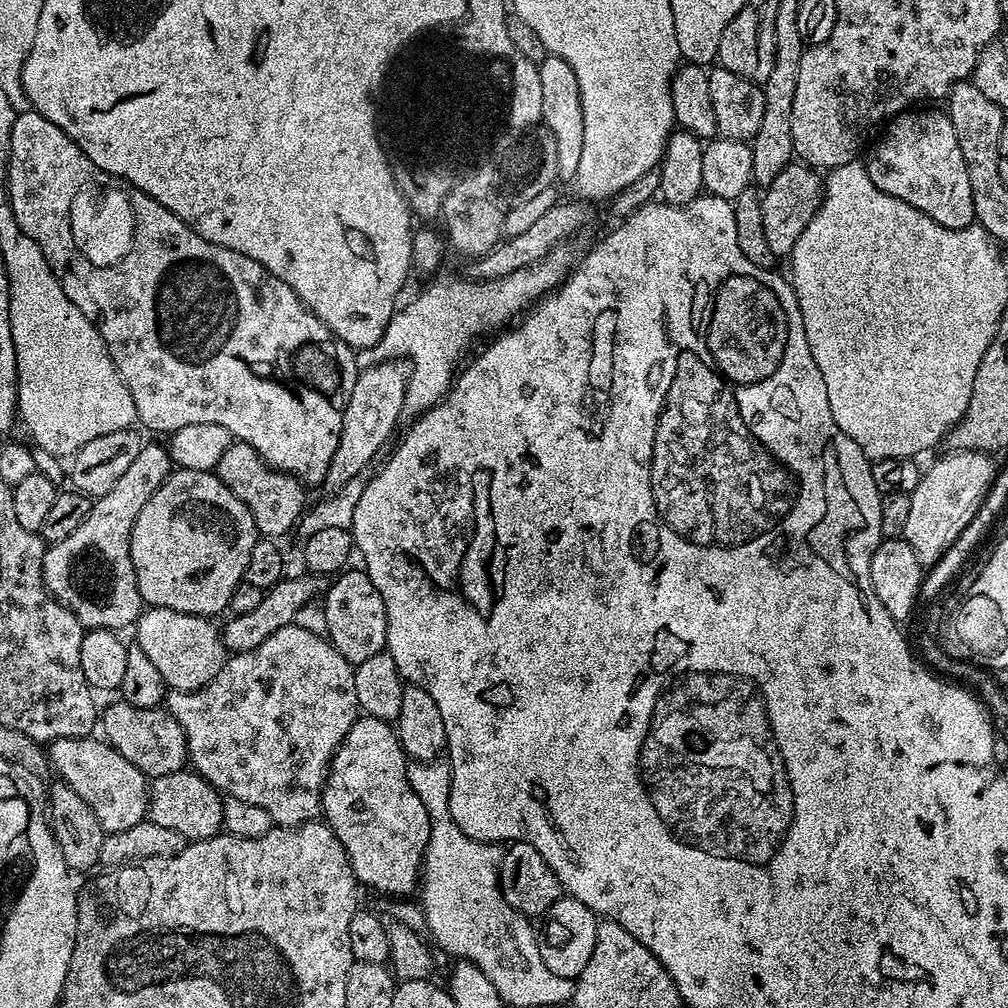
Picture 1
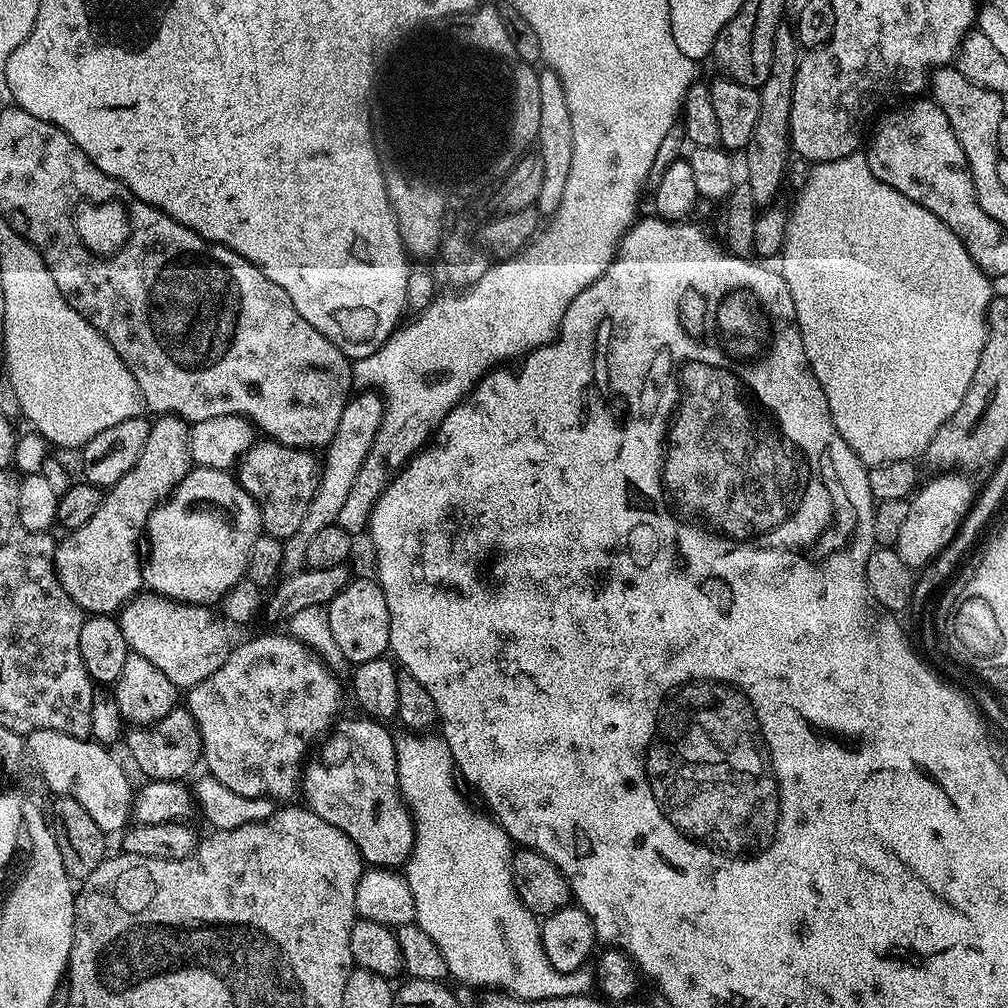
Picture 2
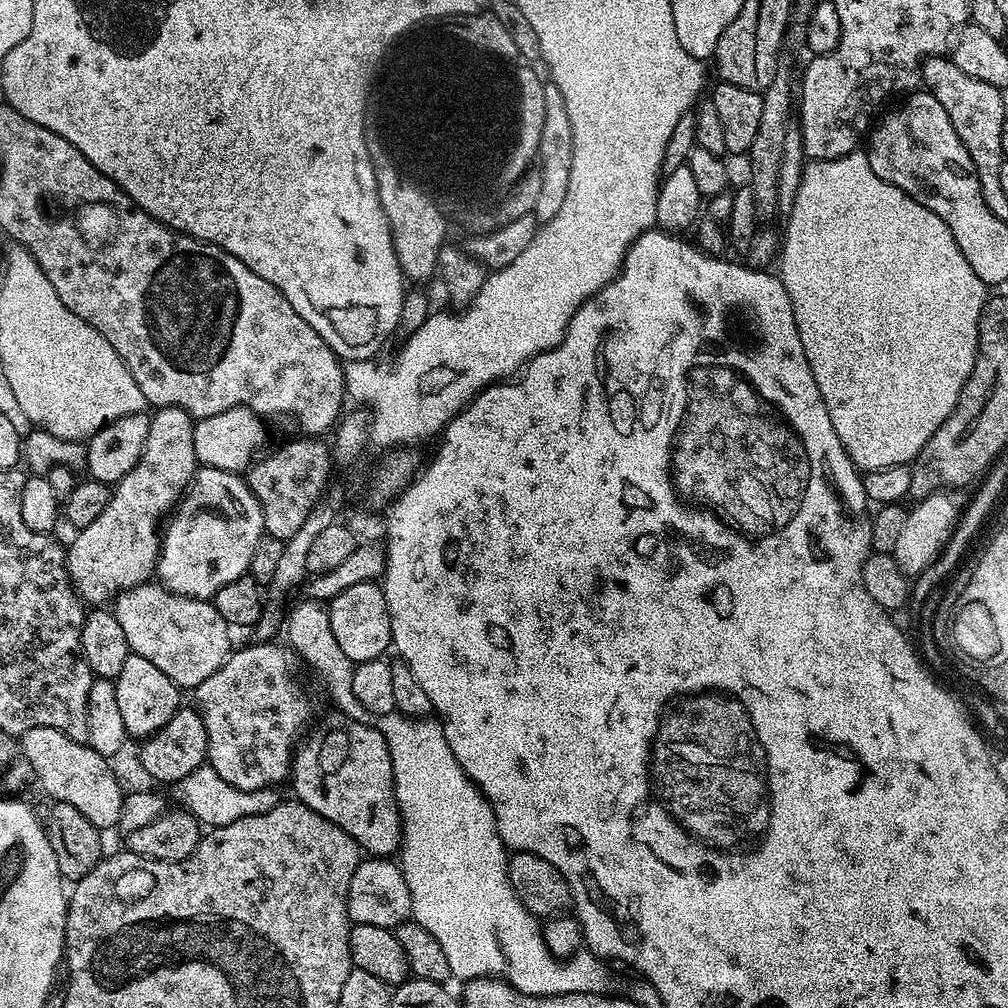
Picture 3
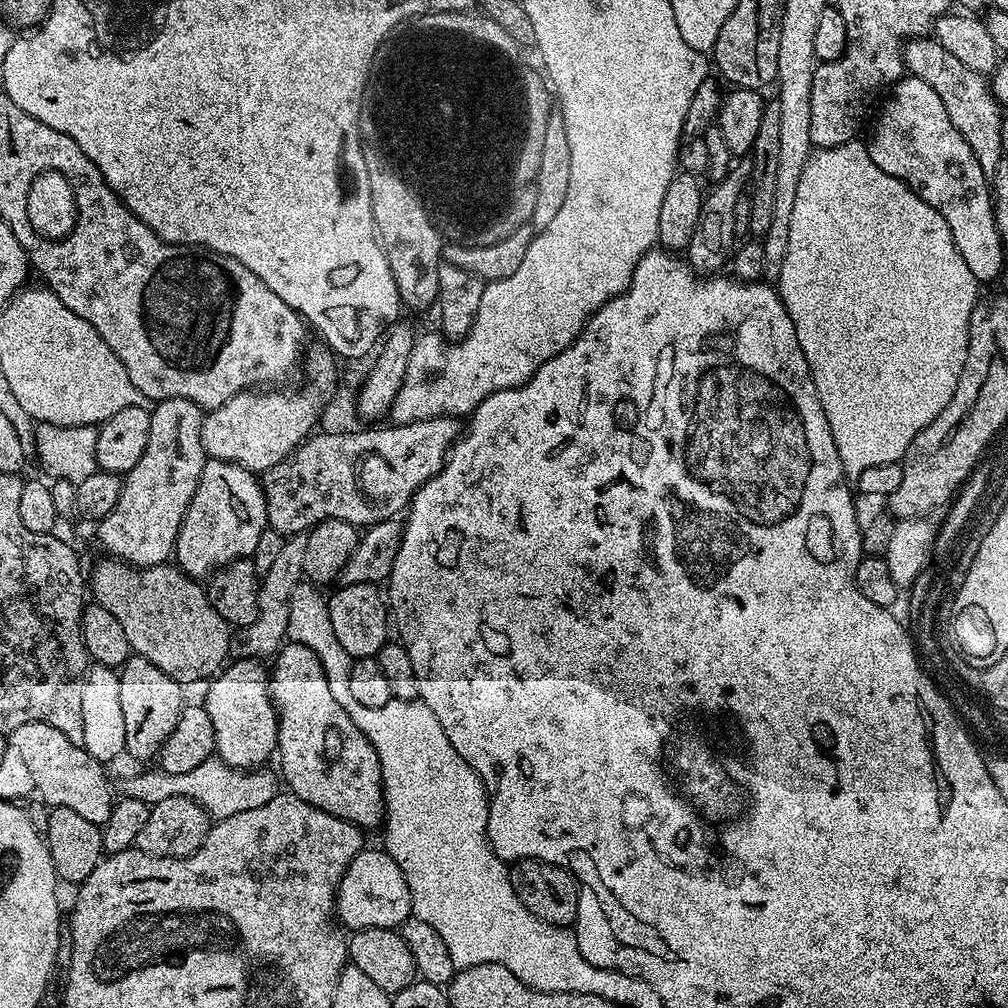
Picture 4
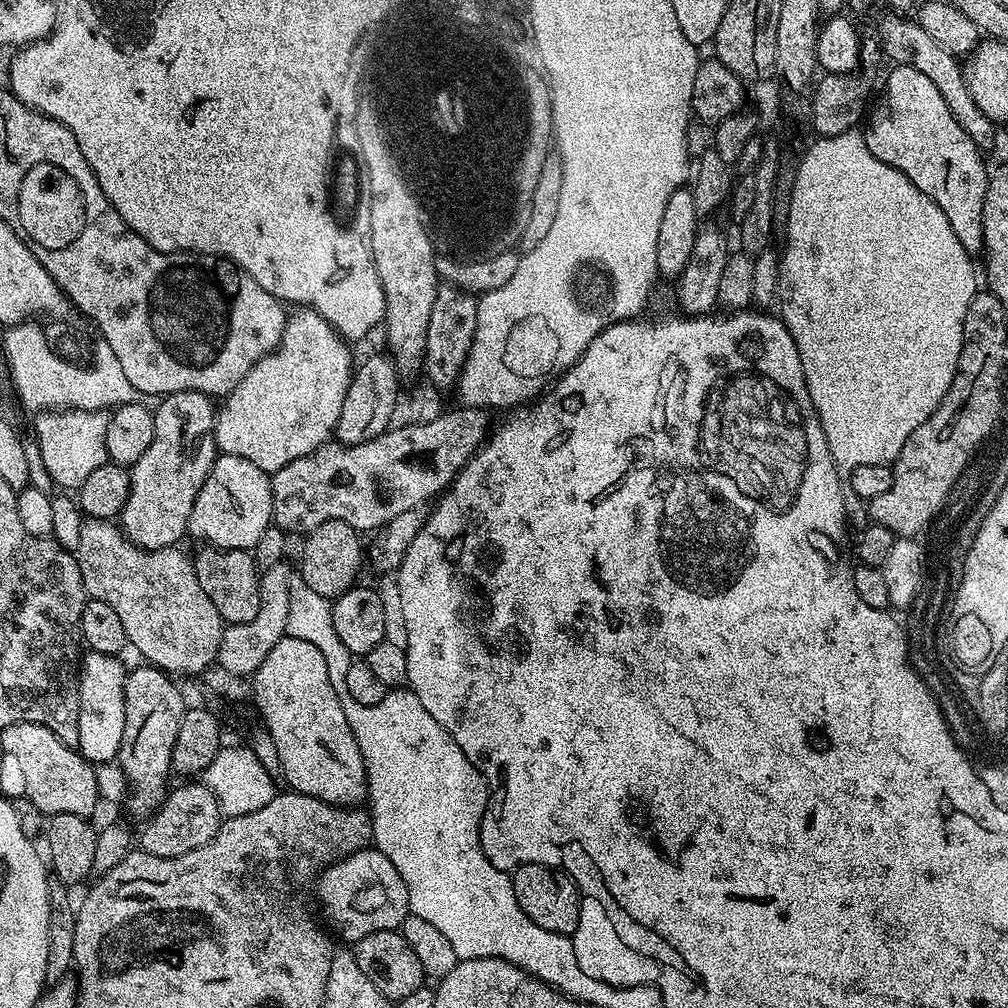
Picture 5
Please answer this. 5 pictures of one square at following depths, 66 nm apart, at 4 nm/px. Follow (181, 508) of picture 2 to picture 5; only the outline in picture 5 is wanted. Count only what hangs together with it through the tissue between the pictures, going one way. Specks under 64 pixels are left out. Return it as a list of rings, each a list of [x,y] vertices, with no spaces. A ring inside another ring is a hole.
[[[217,455],[206,482],[202,482],[202,490],[198,490],[198,498],[194,498],[194,510],[190,510],[190,518],[188,519],[188,536],[191,539],[204,540],[200,542],[213,548],[250,550],[258,542],[258,538],[262,538],[262,534],[271,524],[272,481],[269,473],[254,466],[254,462],[246,462],[246,458]]]

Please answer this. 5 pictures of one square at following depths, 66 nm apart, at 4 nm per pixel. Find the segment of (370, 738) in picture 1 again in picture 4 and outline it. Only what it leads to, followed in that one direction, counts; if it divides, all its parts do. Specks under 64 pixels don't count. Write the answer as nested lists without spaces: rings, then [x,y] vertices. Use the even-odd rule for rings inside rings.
[[[285,643],[271,661],[268,692],[278,717],[278,772],[287,791],[302,798],[302,802],[310,802],[310,806],[318,806],[326,810],[326,814],[334,814],[346,822],[358,825],[362,830],[379,829],[384,822],[384,787],[378,754],[374,746],[370,746],[366,734],[354,726],[350,714],[338,706],[330,686],[326,686],[326,674],[322,670],[322,662],[318,662],[318,654],[301,644]]]

